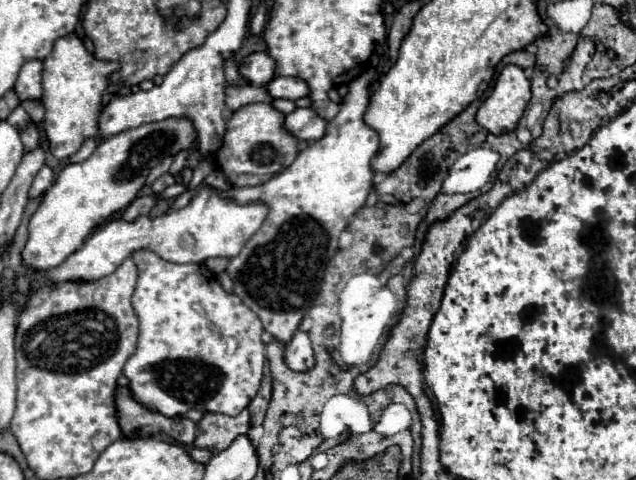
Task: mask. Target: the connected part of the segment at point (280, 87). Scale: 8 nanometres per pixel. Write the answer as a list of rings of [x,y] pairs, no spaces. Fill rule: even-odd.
[[[275,77],[269,85],[267,91],[271,93],[273,99],[291,99],[297,101],[301,97],[309,95],[309,85],[303,79],[297,77]]]

